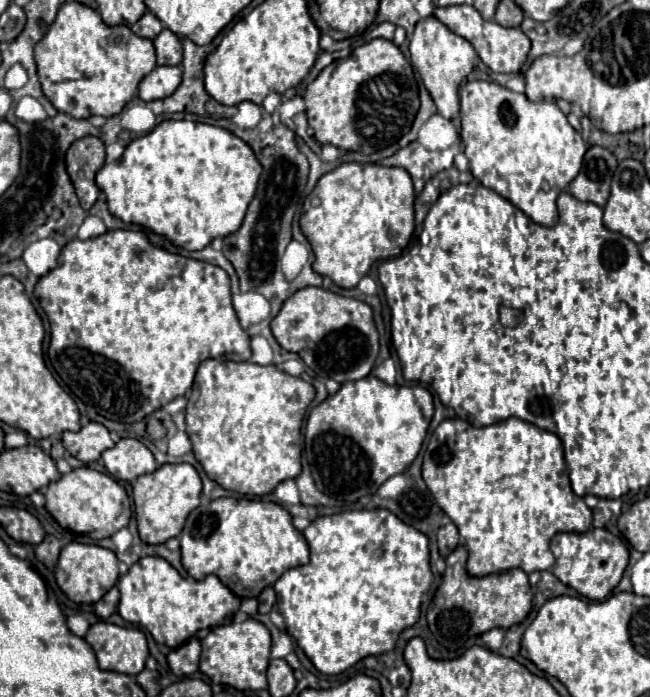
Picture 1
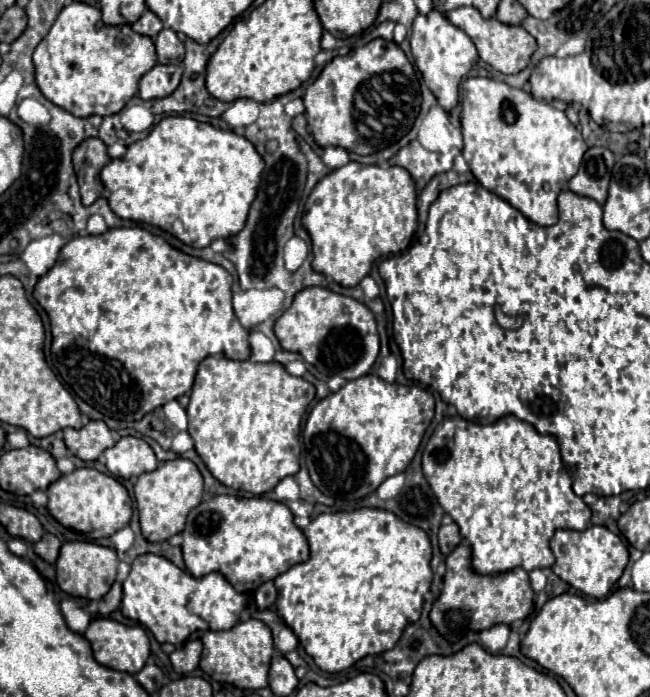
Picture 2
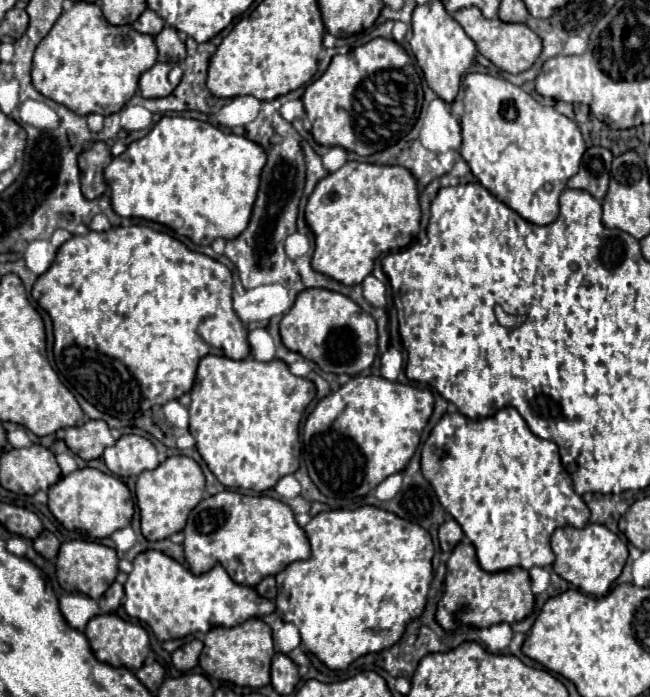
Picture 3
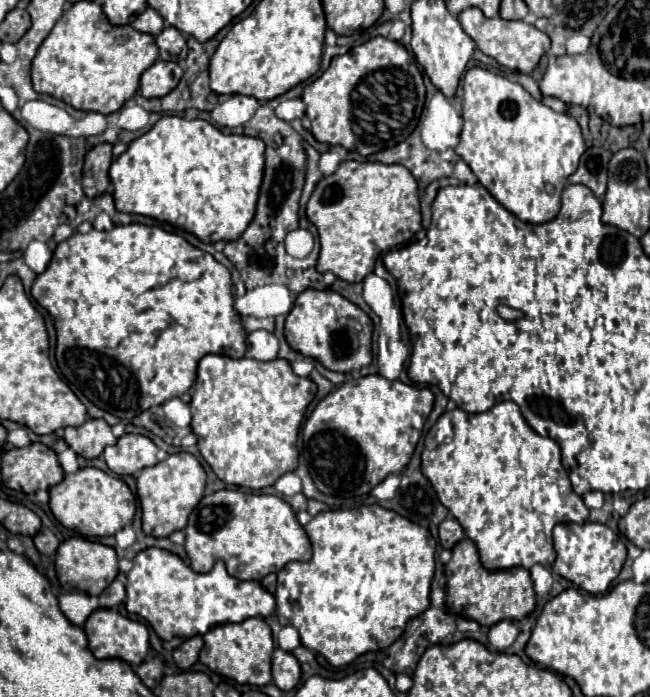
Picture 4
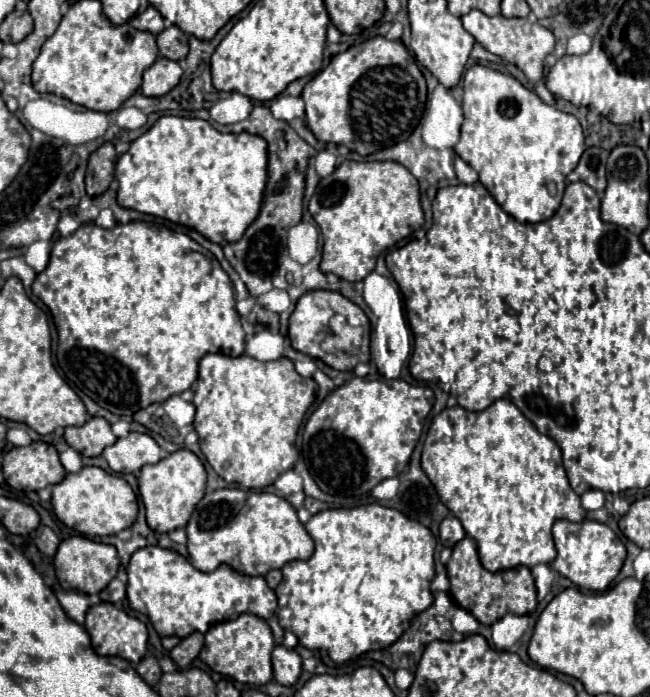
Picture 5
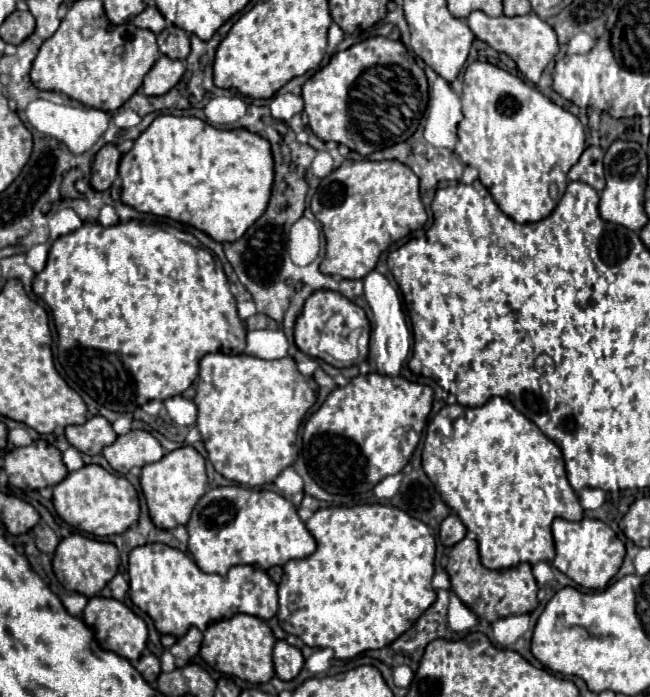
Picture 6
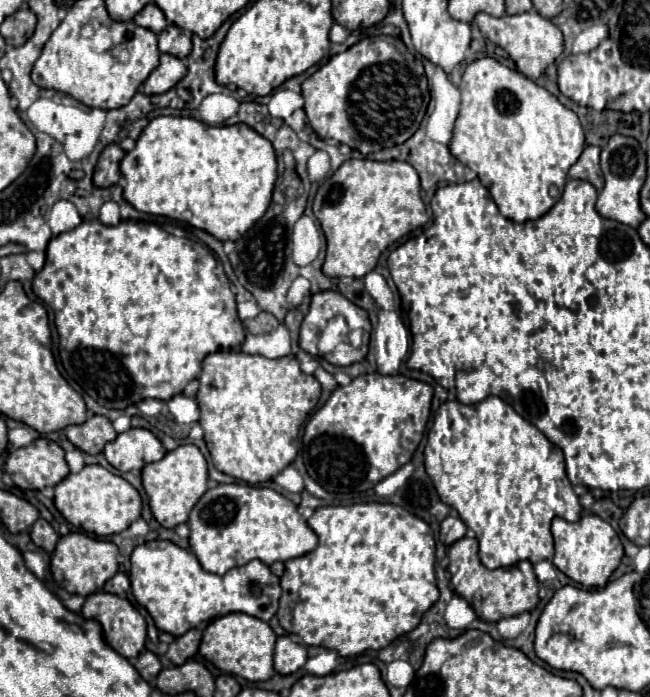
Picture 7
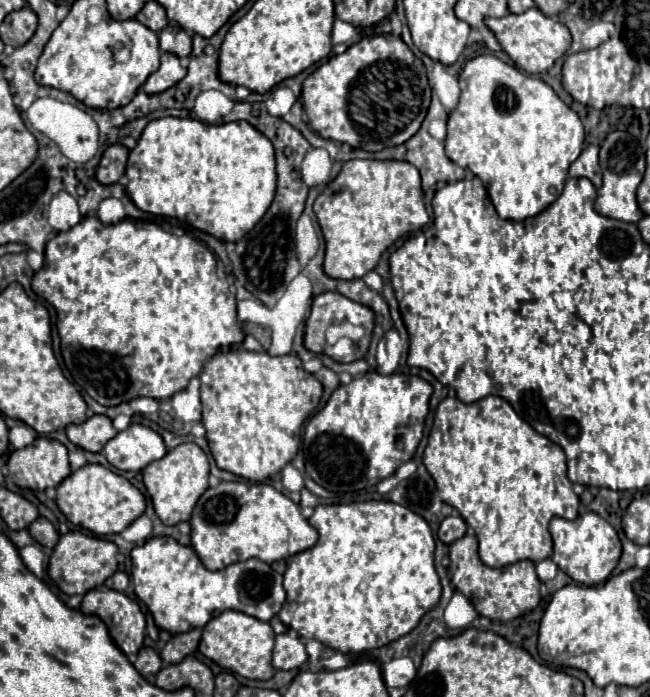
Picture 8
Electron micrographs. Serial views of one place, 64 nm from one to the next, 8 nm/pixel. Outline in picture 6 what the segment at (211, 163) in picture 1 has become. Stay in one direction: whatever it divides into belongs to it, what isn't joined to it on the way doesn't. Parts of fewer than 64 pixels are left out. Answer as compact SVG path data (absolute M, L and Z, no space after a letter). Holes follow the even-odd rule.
M156 116L140 134L134 148L120 160L118 174L122 178L122 202L154 216L166 216L182 224L190 224L216 242L236 242L264 214L274 182L274 160L268 140L248 132L246 128L218 130L192 116Z

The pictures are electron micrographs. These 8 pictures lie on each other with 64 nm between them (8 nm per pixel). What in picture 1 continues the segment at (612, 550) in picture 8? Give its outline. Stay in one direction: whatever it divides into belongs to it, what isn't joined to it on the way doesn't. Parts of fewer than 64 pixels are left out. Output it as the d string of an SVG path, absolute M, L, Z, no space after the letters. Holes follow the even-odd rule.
M590 528L588 532L558 532L550 542L556 564L552 574L574 588L578 594L590 600L604 600L618 586L626 566L628 566L628 548L624 542L608 532L606 528Z

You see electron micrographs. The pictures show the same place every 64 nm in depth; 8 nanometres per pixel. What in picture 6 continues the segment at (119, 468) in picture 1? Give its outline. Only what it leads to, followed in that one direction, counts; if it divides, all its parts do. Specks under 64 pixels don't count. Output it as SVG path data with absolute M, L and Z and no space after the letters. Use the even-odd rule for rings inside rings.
M132 430L124 436L118 436L116 442L106 446L102 454L116 472L126 474L134 466L142 468L146 464L158 462L164 456L164 448L150 432Z

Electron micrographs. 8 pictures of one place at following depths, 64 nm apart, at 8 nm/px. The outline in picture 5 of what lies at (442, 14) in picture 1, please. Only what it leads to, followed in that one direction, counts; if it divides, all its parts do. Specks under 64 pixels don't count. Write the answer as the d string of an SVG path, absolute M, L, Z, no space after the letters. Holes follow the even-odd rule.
M472 10L462 18L464 28L476 38L476 42L480 42L486 50L490 50L492 54L498 54L500 58L508 60L510 64L516 64L532 84L536 84L542 78L544 72L544 62L546 56L552 54L554 50L554 34L540 26L538 22L530 22L528 18L504 18L504 16L486 16L480 10Z

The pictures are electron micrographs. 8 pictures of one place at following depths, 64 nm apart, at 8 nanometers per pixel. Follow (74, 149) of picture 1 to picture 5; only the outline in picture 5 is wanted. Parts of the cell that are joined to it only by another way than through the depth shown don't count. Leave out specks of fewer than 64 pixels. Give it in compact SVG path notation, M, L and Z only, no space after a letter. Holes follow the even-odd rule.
M112 142L102 144L88 162L86 170L86 192L90 196L98 196L108 190L110 182L114 180L114 166L116 166L116 150Z

